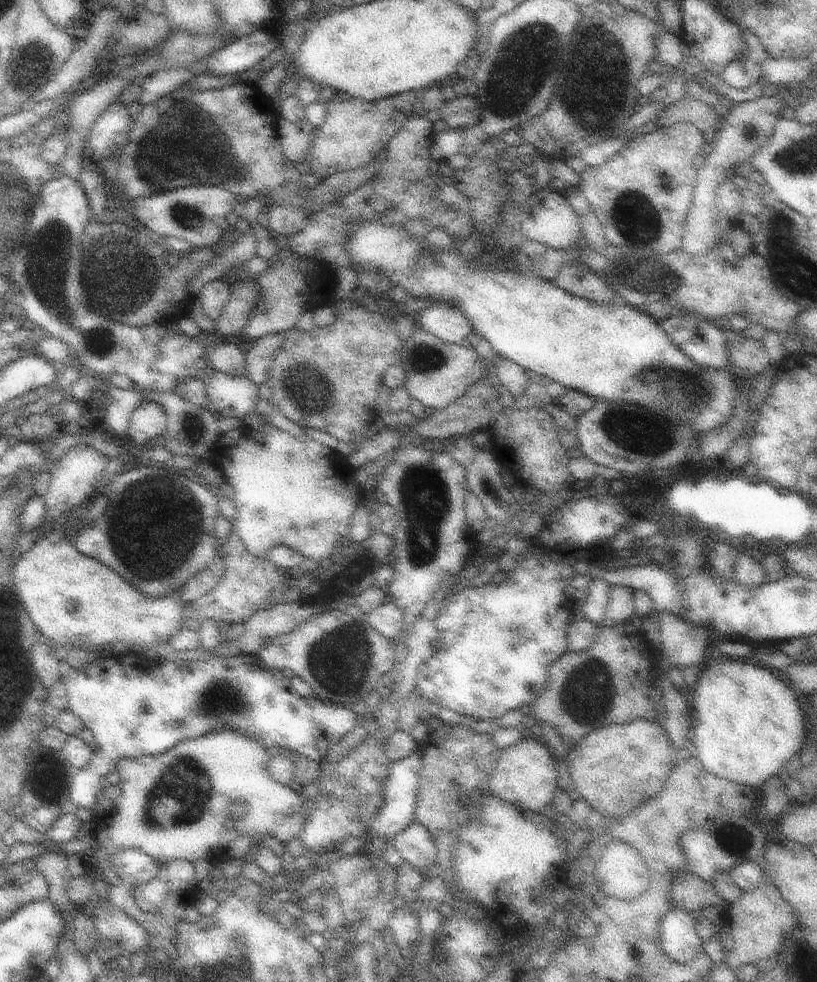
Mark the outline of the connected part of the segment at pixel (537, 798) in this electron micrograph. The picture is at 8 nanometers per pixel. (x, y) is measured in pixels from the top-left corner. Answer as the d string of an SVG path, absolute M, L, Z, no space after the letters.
M523 734L523 738L517 744L501 752L497 766L493 768L493 774L487 780L487 786L489 786L489 794L495 794L495 798L501 798L503 802L523 806L523 810L539 812L541 808L551 804L555 792L559 790L557 760L539 738Z

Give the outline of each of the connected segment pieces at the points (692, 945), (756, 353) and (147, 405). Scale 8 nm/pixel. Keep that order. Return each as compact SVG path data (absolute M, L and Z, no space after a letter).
M671 908L661 924L661 948L665 954L681 964L695 960L703 952L703 940L695 928L695 916L681 908Z
M741 338L729 344L729 358L731 358L729 362L731 372L735 372L743 380L763 374L773 364L761 340L751 340L751 338Z
M157 400L141 402L141 406L133 410L133 416L129 420L129 434L137 448L147 446L147 442L155 436L165 436L167 432L165 414L167 414L165 406L159 404Z

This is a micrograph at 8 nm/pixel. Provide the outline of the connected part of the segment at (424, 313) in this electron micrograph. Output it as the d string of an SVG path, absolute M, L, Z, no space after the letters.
M439 302L421 310L417 326L447 344L465 344L467 334L473 332L471 320L451 302Z

